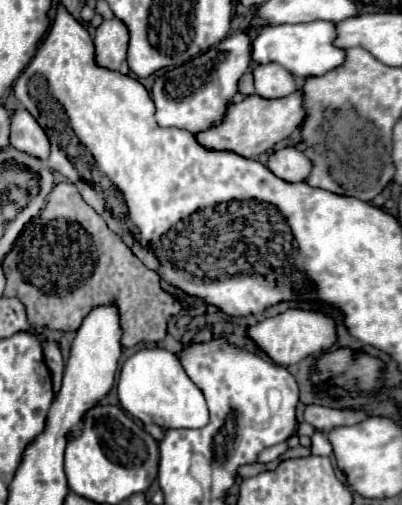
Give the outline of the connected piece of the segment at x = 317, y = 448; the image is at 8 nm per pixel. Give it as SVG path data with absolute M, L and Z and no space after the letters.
M315 431L311 437L311 441L311 453L313 455L329 456L333 453L333 448L323 432Z

